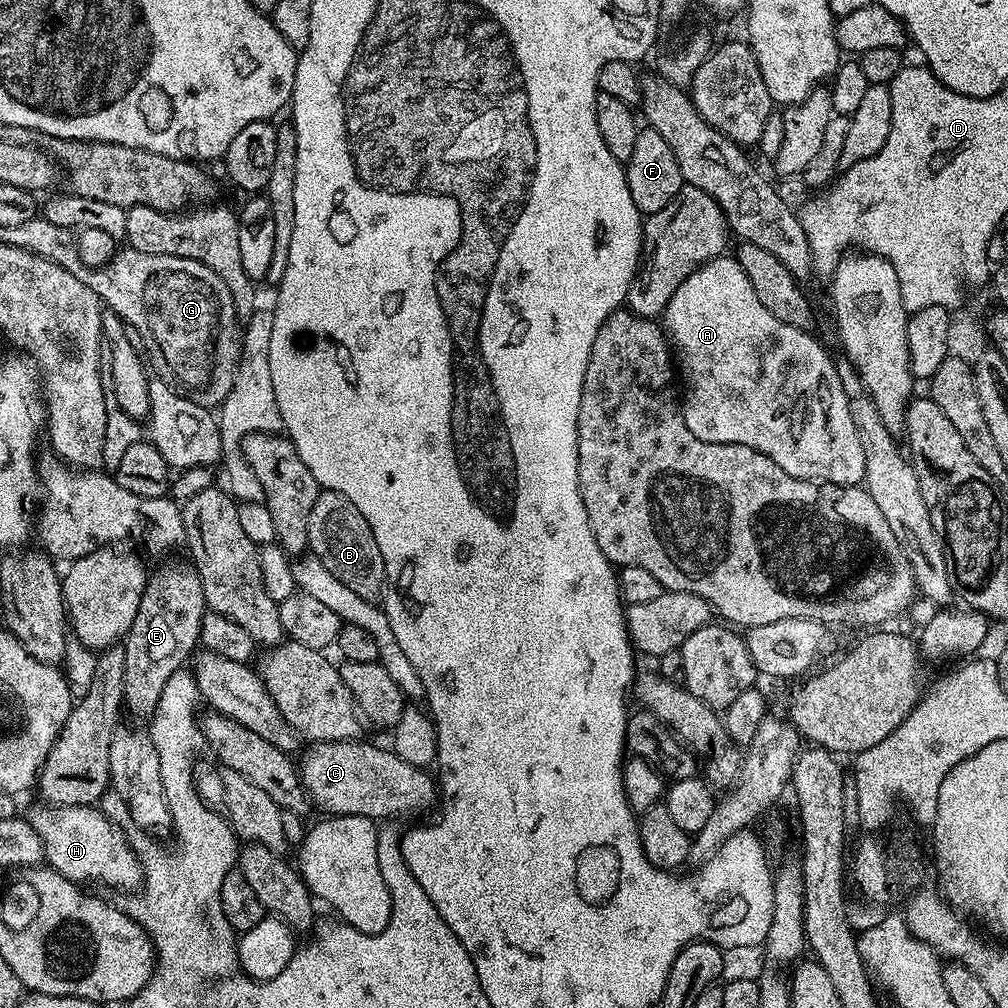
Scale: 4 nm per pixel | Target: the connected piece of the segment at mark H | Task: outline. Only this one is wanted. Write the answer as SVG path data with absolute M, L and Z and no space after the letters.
M40 806L26 816L32 829L42 838L47 867L68 880L87 885L87 880L97 880L108 888L121 888L124 894L132 894L144 883L144 866L136 857L129 837L119 823L113 822L96 806L61 808Z

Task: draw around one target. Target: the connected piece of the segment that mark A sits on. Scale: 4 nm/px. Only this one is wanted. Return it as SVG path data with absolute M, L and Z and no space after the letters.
M721 254L708 260L698 270L694 270L694 274L690 274L690 278L686 278L686 282L682 282L682 286L678 286L678 290L674 290L662 317L662 327L670 341L675 363L678 365L679 379L682 384L682 379L684 379L684 384L688 387L688 397L683 397L682 400L682 411L686 426L690 426L690 434L694 434L694 438L702 438L702 442L711 444L750 446L754 450L766 454L766 458L770 458L775 464L782 466L782 470L786 470L786 474L790 474L794 478L841 486L856 486L863 481L866 458L862 450L862 442L858 442L854 422L850 418L850 406L846 394L842 390L842 382L838 382L836 360L828 357L827 350L811 336L813 334L811 331L795 328L774 318L774 314L770 314L770 310L766 310L766 306L762 306L762 302L758 302L758 294L754 294L754 286L750 286L750 278L746 278L742 266L735 258L728 254Z

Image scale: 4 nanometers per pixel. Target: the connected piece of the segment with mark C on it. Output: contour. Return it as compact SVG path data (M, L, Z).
M359 739L338 742L316 742L308 753L303 753L304 761L299 761L300 781L308 791L308 799L321 808L328 816L365 816L374 822L380 819L392 820L395 816L412 816L415 812L435 809L438 804L438 784L427 776L423 767L410 765L387 747L375 748L372 744L360 744Z

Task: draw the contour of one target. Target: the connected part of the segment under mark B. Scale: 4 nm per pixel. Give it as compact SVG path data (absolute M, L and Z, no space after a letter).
M321 491L314 502L314 510L310 510L310 534L308 546L311 555L317 556L324 563L326 570L338 578L354 594L362 594L362 598L376 600L385 591L386 577L382 554L378 554L378 542L374 542L374 534L362 518L358 506L337 492Z

